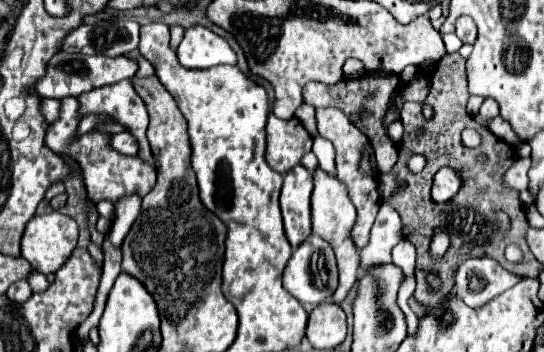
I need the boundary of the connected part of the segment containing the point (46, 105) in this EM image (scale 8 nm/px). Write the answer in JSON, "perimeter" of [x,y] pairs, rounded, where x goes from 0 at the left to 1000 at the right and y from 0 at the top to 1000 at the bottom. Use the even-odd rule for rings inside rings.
{"perimeter":[[[85,278],[75,290],[75,321],[88,349],[96,349],[107,338],[110,318],[110,284]]]}

